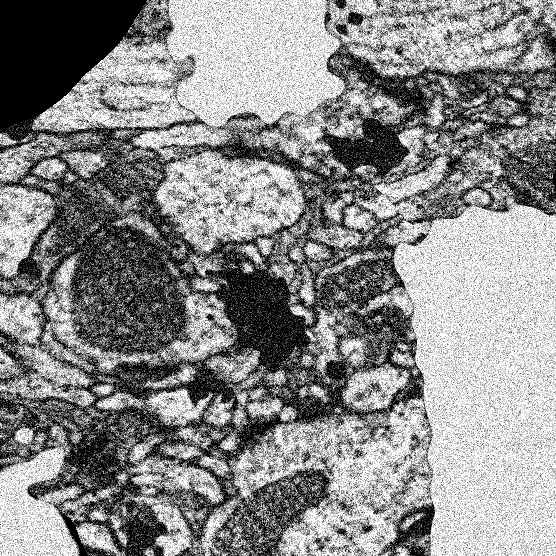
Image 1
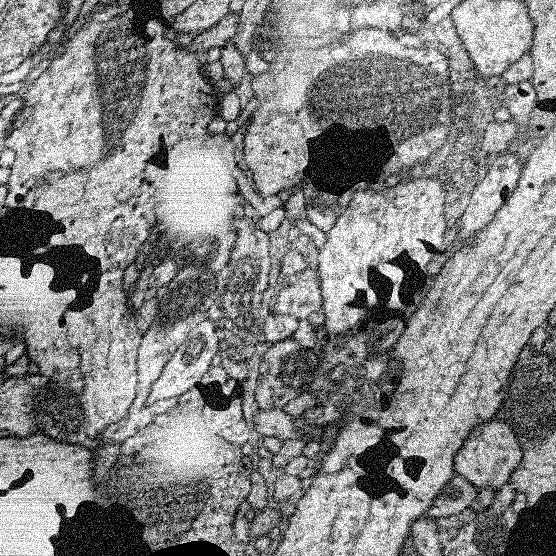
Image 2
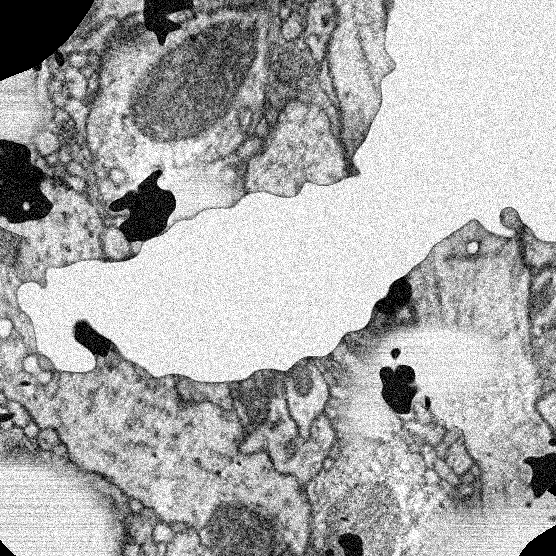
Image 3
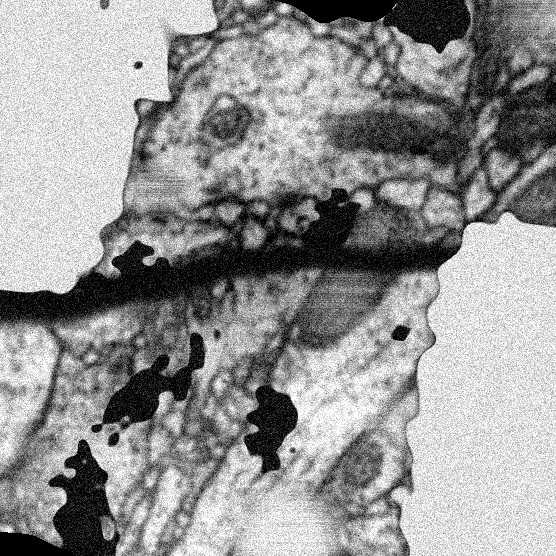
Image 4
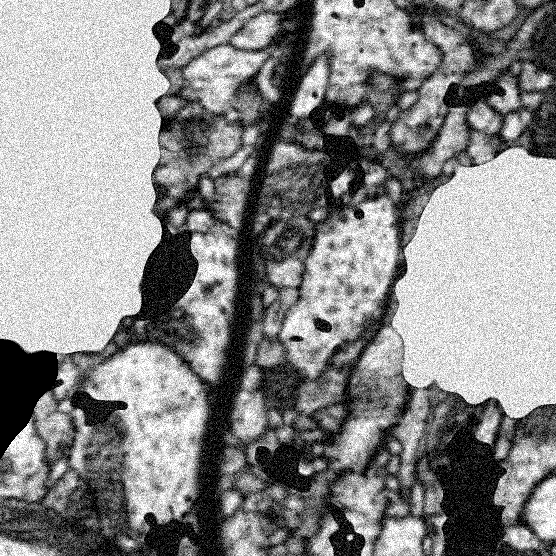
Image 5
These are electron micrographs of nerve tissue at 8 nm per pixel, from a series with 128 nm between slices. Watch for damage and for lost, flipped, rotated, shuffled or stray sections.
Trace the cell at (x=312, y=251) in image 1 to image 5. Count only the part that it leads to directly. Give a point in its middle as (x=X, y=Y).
(x=307, y=95)

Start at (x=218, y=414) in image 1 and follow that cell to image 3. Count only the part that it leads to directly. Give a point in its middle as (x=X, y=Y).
(x=47, y=141)

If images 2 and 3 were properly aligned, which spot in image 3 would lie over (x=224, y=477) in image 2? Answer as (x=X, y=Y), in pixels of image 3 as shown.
(x=400, y=465)

